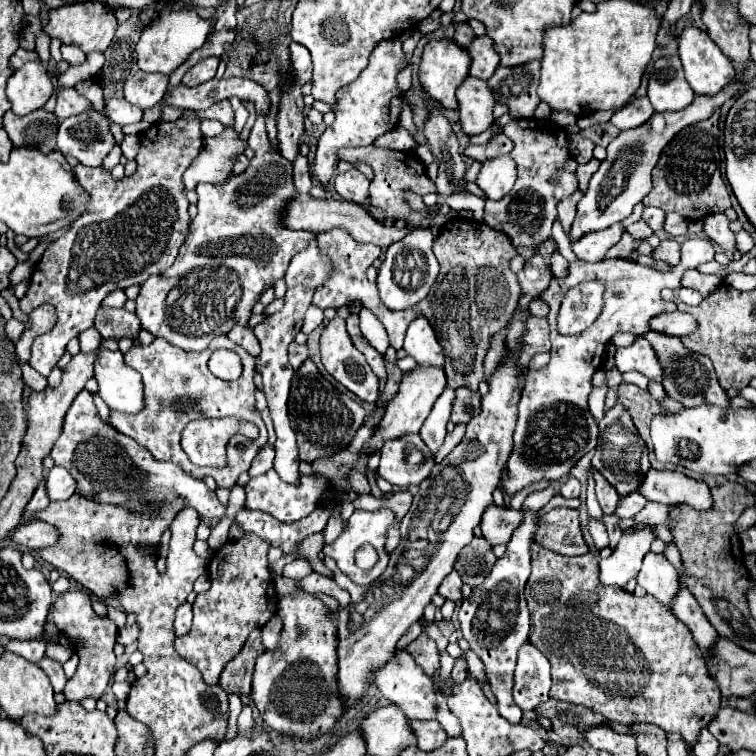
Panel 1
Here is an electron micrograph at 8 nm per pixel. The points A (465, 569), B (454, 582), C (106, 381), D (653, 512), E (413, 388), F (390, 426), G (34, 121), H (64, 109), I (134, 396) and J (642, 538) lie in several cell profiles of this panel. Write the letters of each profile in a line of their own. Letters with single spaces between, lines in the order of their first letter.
A
B
C I
D
E F
G
H
J

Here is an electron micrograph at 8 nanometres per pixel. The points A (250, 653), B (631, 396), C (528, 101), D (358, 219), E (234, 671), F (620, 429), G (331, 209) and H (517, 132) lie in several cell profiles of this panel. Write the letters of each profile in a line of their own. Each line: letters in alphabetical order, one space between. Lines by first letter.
A E
B
C
D G
F
H

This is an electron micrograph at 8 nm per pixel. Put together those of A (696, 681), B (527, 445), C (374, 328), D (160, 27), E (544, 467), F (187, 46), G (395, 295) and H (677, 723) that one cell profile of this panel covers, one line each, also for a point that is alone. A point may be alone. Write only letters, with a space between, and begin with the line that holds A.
A H
B E
C
D F
G

